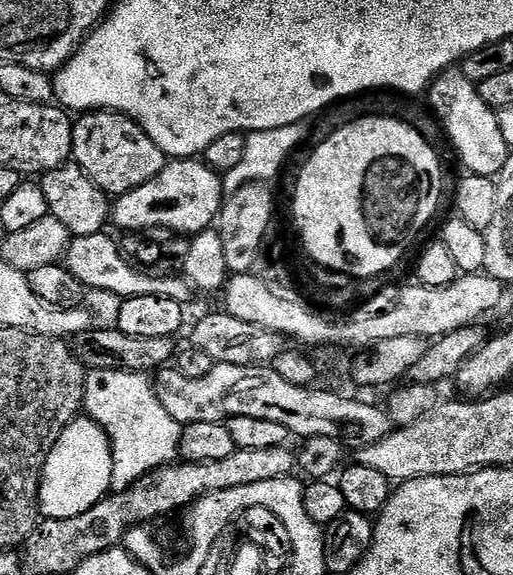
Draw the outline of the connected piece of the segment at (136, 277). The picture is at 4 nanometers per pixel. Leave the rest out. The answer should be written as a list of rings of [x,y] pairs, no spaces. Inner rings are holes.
[[[110,233],[94,234],[93,236],[72,237],[67,246],[65,265],[77,280],[88,291],[104,290],[107,294],[116,294],[116,299],[122,300],[133,296],[165,296],[169,300],[190,303],[193,287],[186,277],[156,276],[146,269],[140,268],[123,253],[122,245],[110,238]]]

